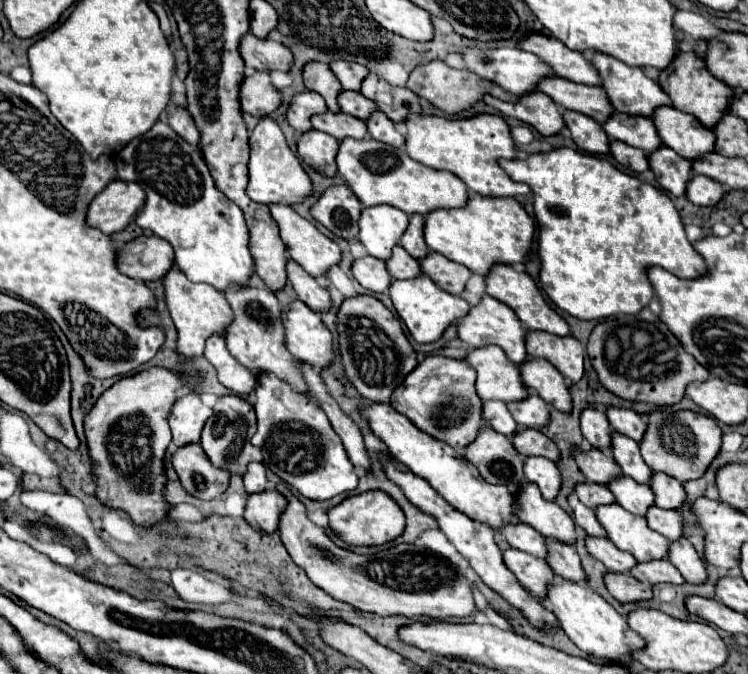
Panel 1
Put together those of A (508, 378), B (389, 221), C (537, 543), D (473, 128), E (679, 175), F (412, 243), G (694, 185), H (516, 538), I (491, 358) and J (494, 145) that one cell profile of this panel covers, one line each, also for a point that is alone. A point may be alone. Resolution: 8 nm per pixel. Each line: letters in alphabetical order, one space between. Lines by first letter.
A I
B
C H
D J
E
F
G

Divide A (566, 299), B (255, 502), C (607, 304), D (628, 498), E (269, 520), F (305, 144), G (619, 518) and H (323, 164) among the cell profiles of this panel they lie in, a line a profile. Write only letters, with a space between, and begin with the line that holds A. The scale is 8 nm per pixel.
A C
B E
D
F H
G

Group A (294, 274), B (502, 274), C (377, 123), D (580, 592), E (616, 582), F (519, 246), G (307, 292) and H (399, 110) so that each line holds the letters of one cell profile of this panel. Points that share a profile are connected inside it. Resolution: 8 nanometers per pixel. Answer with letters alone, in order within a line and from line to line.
A G
B
C
D
E
F
H

